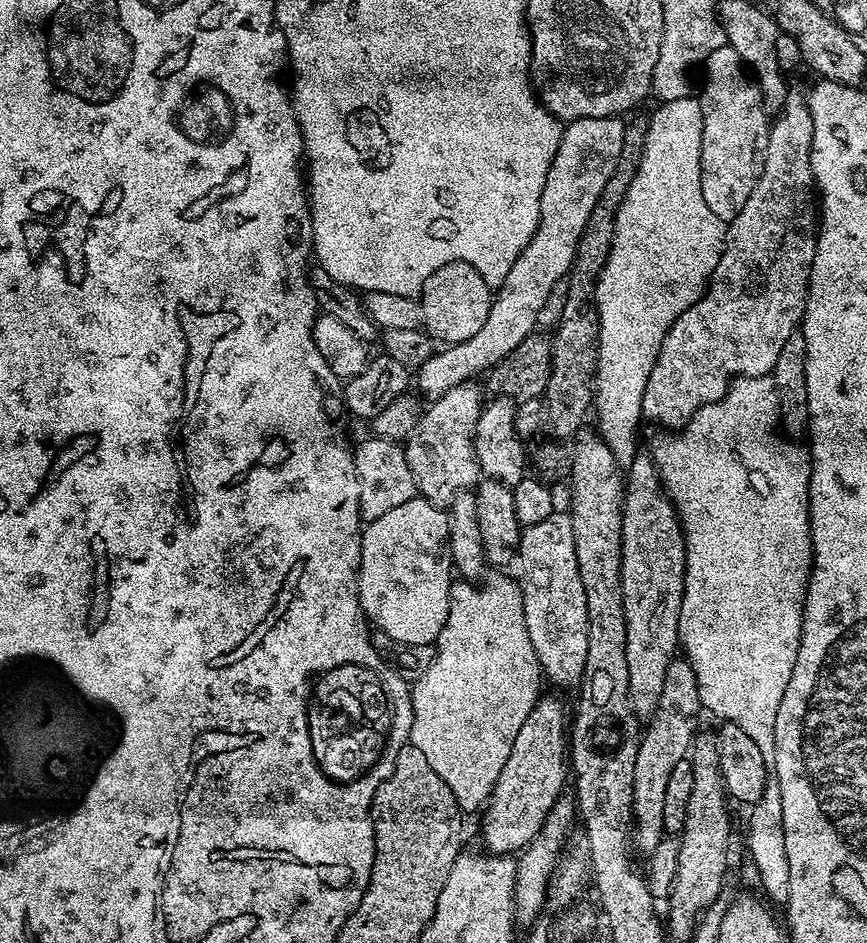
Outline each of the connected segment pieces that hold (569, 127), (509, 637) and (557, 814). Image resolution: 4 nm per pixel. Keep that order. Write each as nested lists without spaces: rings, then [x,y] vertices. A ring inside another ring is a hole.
[[[607,116],[606,118],[580,118],[569,121],[561,131],[558,150],[551,160],[550,170],[547,171],[546,182],[543,183],[542,194],[539,198],[539,226],[532,235],[531,242],[523,248],[510,273],[500,284],[493,295],[490,314],[487,315],[486,325],[460,344],[447,345],[417,367],[418,386],[433,400],[452,389],[454,386],[465,384],[480,372],[485,373],[497,364],[506,354],[514,350],[518,343],[524,341],[535,329],[536,318],[540,310],[545,306],[554,286],[565,279],[571,271],[575,260],[576,245],[579,244],[581,232],[589,221],[594,204],[601,197],[602,189],[610,180],[610,175],[617,169],[618,157],[622,152],[625,142],[625,123],[619,117]]]
[[[492,576],[482,583],[453,583],[448,625],[434,641],[436,660],[410,688],[410,742],[426,754],[465,814],[479,813],[487,805],[514,738],[542,695],[540,663],[526,634],[519,583],[508,576]]]
[[[561,795],[559,800],[554,802],[550,814],[540,827],[540,833],[536,835],[528,847],[519,853],[516,860],[516,924],[528,924],[532,926],[537,923],[540,911],[544,908],[544,903],[548,900],[548,887],[553,887],[554,877],[558,872],[558,865],[561,863],[562,855],[560,851],[564,848],[564,843],[568,840],[568,835],[572,832],[572,827],[578,824],[578,807],[575,799],[571,795]]]

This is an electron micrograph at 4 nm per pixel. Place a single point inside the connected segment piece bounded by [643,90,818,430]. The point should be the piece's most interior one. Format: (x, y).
(756, 297)

